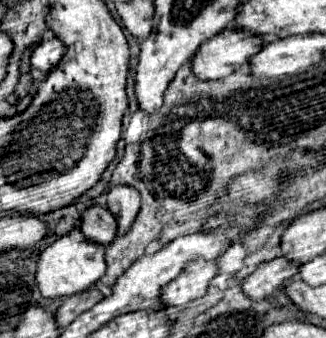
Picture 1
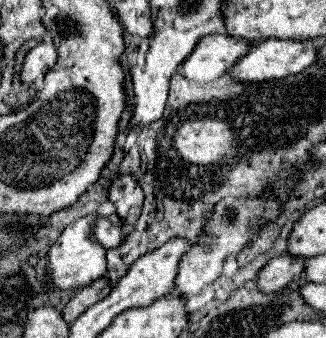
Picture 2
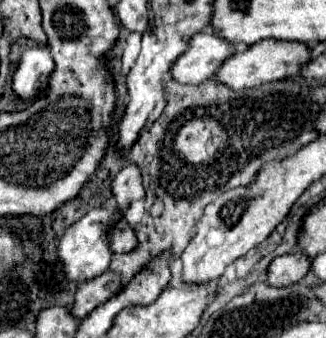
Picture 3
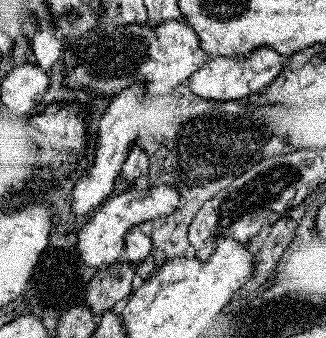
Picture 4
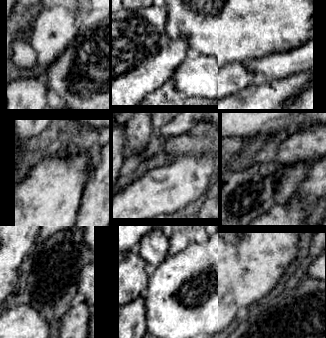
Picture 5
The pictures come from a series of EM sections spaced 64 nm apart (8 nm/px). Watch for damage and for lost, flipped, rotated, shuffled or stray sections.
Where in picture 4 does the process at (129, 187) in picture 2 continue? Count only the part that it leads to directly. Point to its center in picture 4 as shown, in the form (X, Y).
(137, 167)

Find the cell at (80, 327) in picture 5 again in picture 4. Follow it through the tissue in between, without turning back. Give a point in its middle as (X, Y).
(74, 329)

